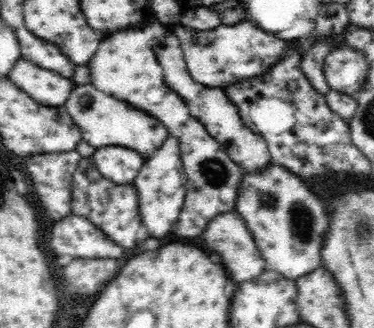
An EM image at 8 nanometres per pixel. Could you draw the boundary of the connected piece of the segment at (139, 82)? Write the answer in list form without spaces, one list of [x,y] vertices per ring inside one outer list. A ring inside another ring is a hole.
[[[133,29],[105,38],[99,45],[97,53],[93,55],[93,59],[89,61],[91,83],[99,87],[99,91],[156,117],[168,129],[171,136],[179,137],[191,114],[185,101],[165,85],[163,68],[155,59],[155,53],[151,51],[149,43],[143,45],[145,33],[147,33],[145,29]]]

